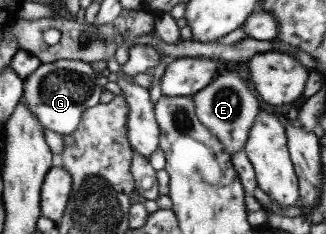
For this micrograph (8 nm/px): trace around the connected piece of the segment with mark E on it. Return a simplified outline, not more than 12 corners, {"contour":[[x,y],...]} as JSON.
{"contour":[[246,62],[194,93],[200,124],[228,153],[243,150],[260,103]]}

